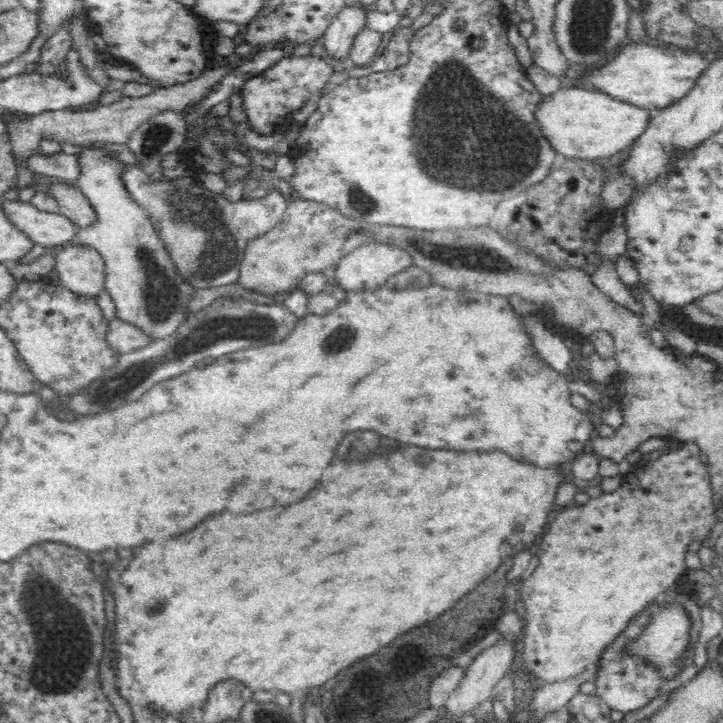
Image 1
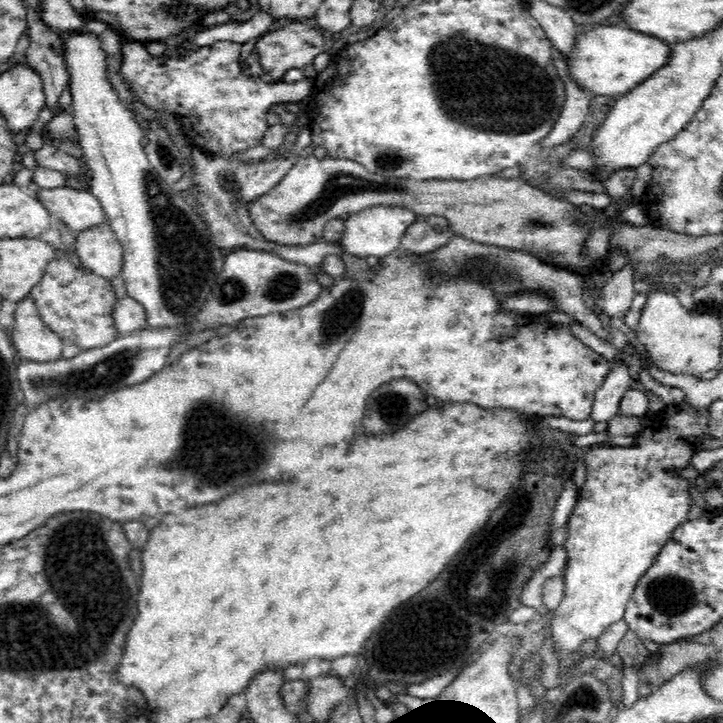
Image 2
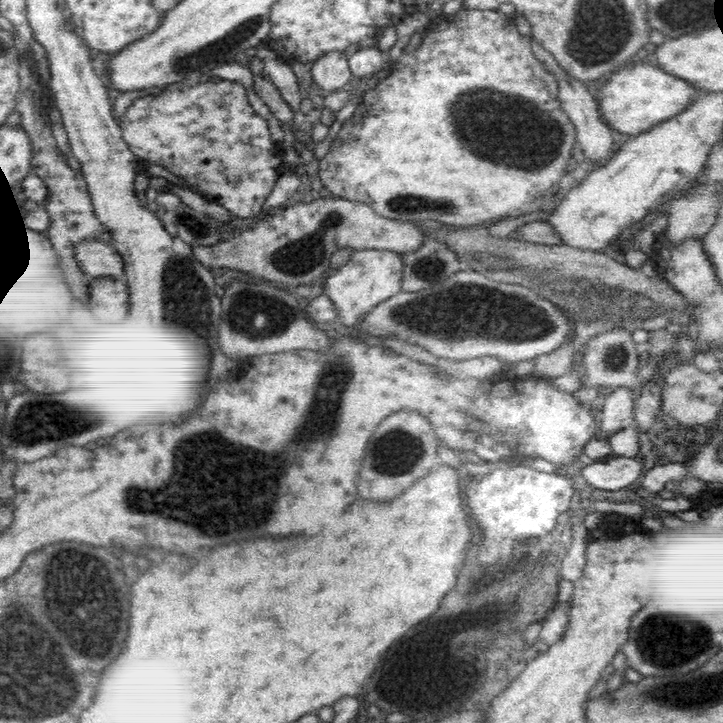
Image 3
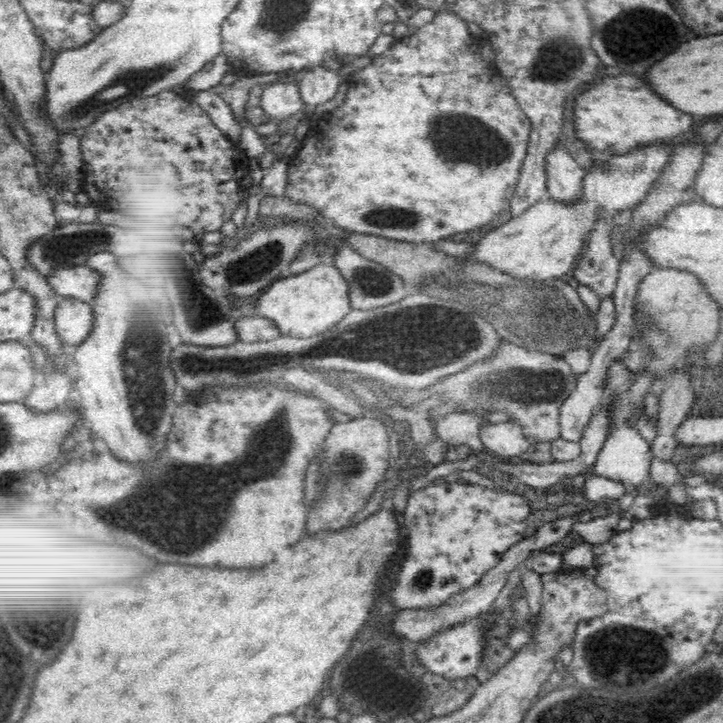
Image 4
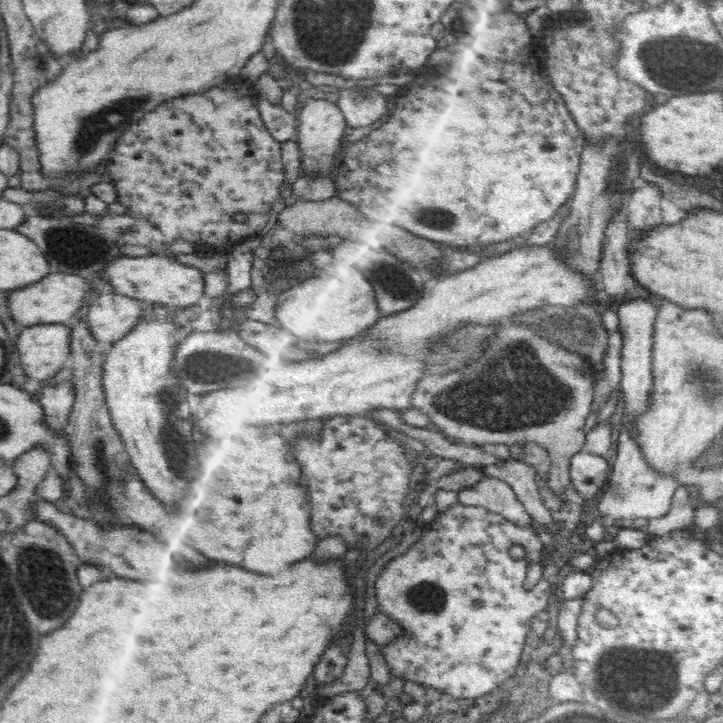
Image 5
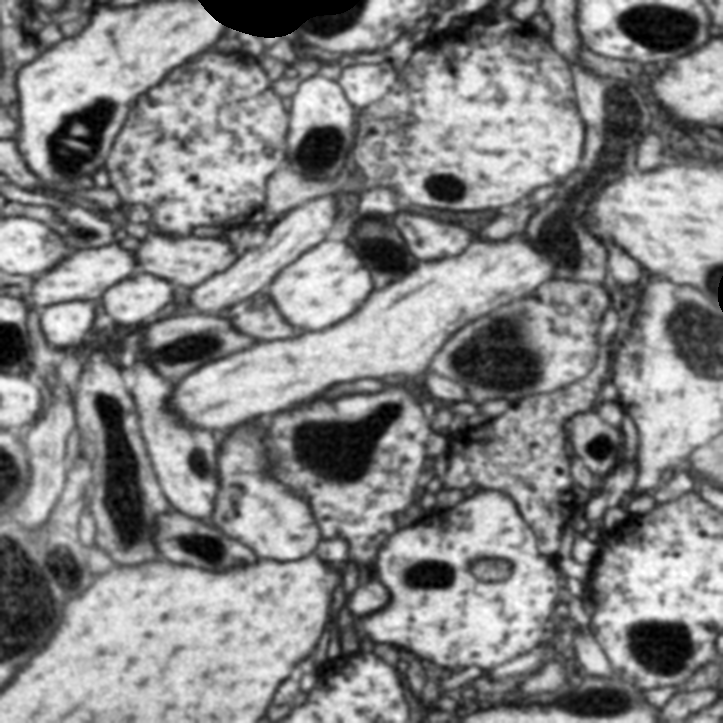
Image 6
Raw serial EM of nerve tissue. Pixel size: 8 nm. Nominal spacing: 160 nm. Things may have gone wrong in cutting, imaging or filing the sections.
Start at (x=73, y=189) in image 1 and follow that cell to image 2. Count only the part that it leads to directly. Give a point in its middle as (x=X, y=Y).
(x=50, y=157)

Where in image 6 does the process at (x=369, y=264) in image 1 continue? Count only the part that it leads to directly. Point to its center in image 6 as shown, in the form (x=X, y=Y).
(x=331, y=282)

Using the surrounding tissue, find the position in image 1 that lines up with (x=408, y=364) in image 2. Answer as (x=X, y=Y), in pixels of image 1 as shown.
(x=387, y=409)

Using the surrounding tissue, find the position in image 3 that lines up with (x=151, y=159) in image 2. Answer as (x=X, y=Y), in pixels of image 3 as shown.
(x=152, y=201)

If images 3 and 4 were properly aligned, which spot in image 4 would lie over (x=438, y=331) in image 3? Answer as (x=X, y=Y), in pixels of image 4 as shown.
(x=390, y=350)

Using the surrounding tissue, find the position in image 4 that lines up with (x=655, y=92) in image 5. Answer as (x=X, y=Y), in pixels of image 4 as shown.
(x=605, y=67)

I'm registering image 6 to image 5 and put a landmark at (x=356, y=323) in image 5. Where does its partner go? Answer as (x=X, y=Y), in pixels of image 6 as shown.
(x=359, y=301)

